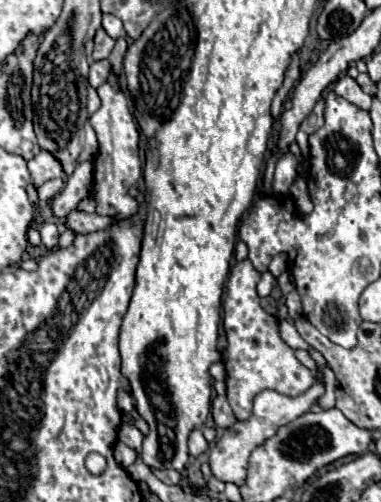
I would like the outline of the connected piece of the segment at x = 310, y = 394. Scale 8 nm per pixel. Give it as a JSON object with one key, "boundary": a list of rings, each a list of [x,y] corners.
{"boundary":[[[316,380],[316,384],[304,392],[300,398],[288,398],[288,396],[280,396],[274,390],[264,390],[254,398],[254,410],[250,420],[244,422],[236,422],[234,426],[230,426],[224,436],[220,436],[220,440],[214,442],[214,446],[210,448],[208,454],[208,462],[212,466],[212,474],[222,480],[222,482],[234,482],[236,486],[240,486],[240,482],[244,482],[244,474],[246,474],[246,466],[248,466],[248,456],[250,452],[264,442],[264,438],[270,438],[272,434],[276,434],[276,426],[280,426],[280,422],[288,422],[288,418],[298,418],[300,414],[308,412],[310,406],[324,394],[324,384],[320,384],[320,380]]]}

